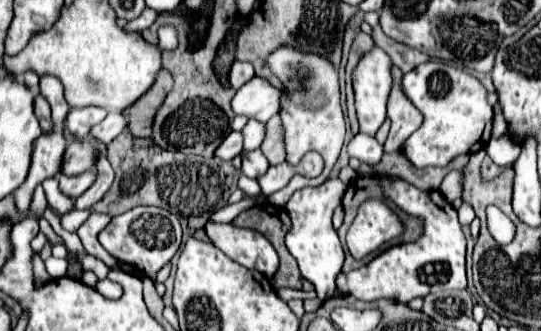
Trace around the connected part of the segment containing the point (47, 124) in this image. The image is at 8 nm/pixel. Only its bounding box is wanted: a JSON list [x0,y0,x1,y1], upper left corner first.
[35,94,53,134]

